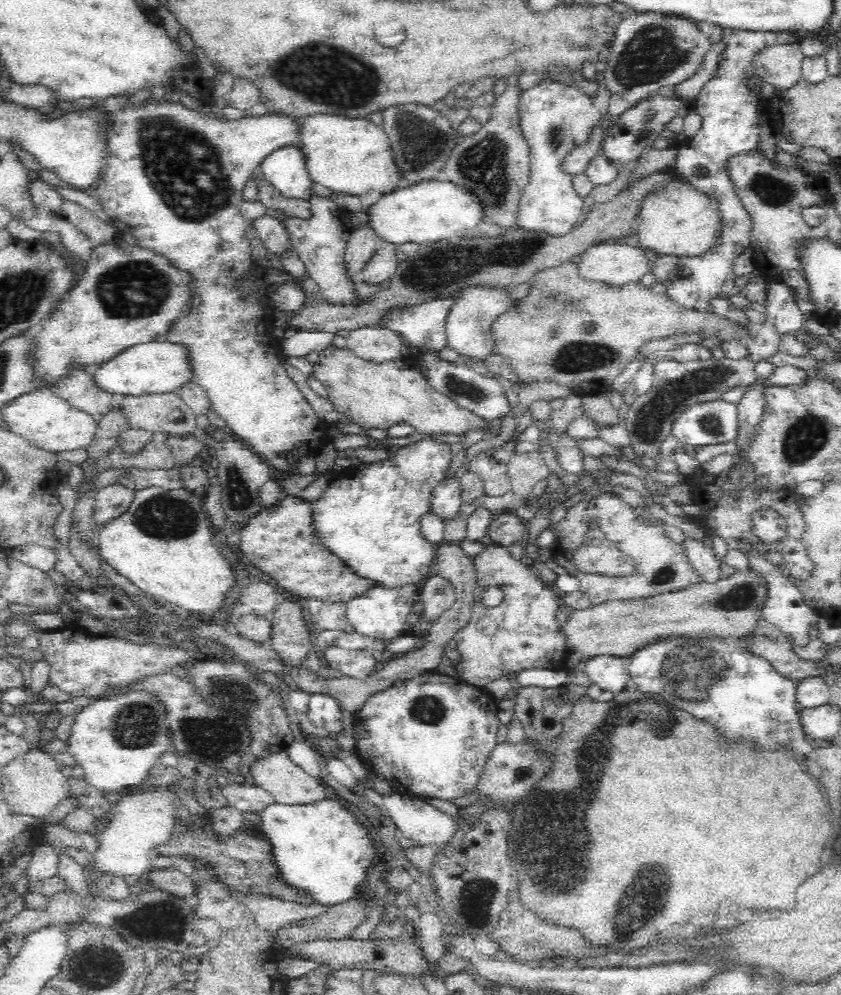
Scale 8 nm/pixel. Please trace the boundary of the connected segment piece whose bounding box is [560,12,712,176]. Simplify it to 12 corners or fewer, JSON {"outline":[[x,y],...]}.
{"outline":[[625,14],[605,62],[608,112],[562,159],[582,173],[624,110],[690,78],[708,38],[689,18]]}

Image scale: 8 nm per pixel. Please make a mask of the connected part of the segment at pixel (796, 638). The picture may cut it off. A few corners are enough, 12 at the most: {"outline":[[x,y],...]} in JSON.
{"outline":[[744,553],[769,584],[761,618],[810,644],[810,624],[820,616],[778,566]]}

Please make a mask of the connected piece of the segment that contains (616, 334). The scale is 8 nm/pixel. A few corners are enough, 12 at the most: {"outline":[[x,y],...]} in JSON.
{"outline":[[535,273],[525,308],[490,326],[522,383],[583,396],[646,342],[748,340],[639,282]]}

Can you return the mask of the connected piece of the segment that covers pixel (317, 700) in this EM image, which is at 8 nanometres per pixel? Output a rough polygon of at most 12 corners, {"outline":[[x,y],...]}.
{"outline":[[310,696],[310,721],[337,736],[344,728],[343,711],[333,696]]}

